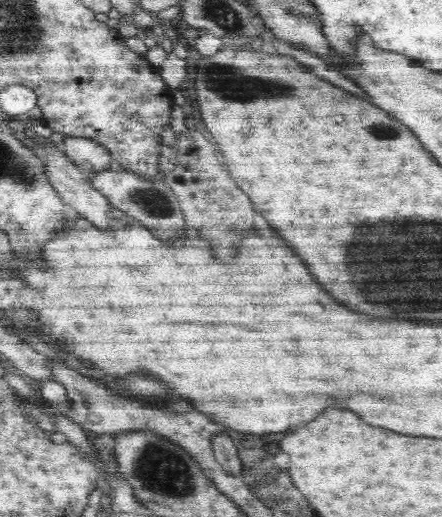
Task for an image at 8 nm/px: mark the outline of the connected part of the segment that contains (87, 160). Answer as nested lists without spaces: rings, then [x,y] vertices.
[[[64,138],[62,146],[68,158],[72,159],[82,171],[103,172],[112,164],[111,154],[97,142],[84,138]]]

